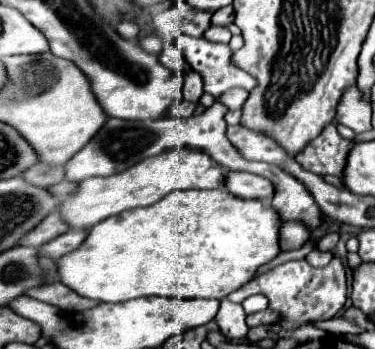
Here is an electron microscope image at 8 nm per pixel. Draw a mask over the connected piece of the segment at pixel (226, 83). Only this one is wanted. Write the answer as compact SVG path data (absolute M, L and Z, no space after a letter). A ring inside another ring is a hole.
M178 35L174 45L184 53L190 67L204 77L206 93L220 97L234 87L246 91L256 87L256 79L252 75L232 65L232 49L228 45L210 43L204 37L196 39L188 35Z

